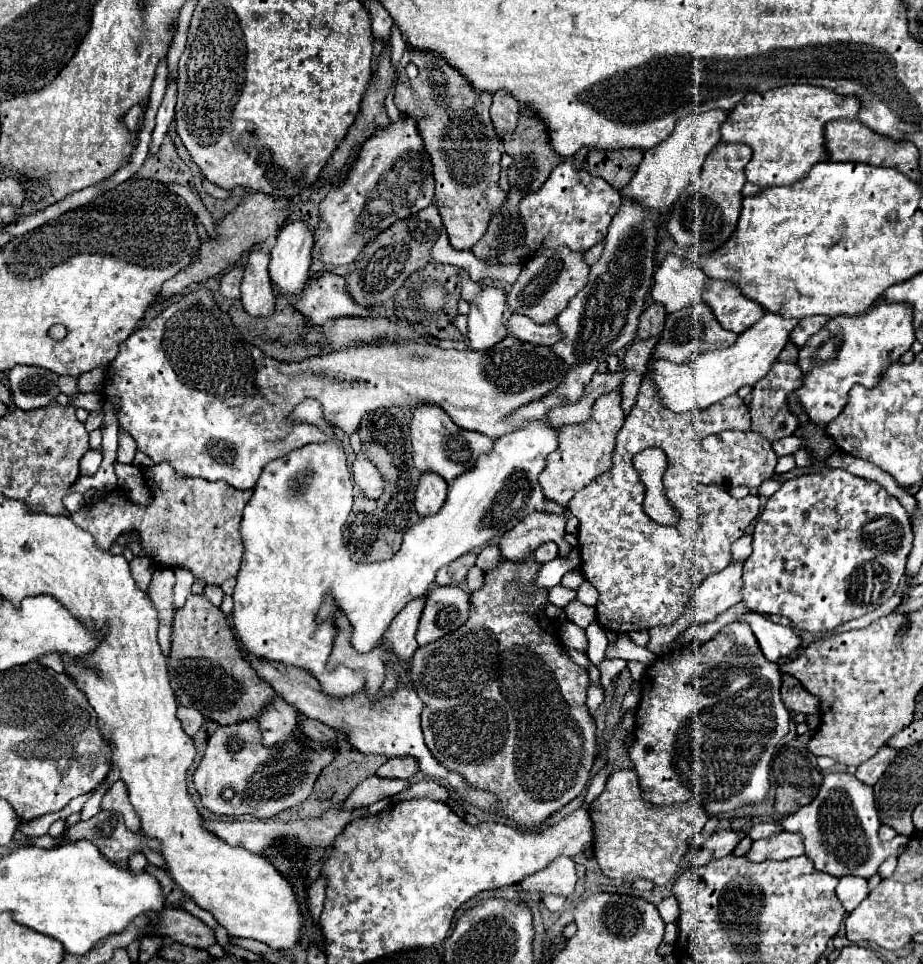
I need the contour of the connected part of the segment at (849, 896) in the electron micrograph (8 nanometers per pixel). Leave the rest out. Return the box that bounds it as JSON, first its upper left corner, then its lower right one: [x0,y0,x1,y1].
[837,878,869,912]

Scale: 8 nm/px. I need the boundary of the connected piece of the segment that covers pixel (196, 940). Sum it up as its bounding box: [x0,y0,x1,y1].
[153,908,215,948]

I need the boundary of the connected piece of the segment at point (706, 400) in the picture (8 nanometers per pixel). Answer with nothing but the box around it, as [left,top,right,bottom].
[647,312,797,414]

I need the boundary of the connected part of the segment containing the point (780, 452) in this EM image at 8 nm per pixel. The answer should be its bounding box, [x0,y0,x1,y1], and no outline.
[773,436,809,456]

